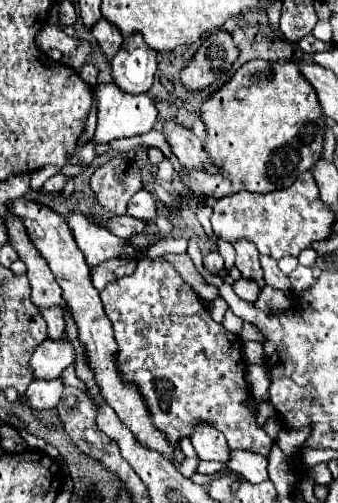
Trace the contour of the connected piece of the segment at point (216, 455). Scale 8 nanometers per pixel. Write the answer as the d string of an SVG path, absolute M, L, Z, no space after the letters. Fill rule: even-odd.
M204 422L200 426L196 426L190 440L192 440L192 446L200 460L226 462L230 458L230 448L224 440L224 434Z

